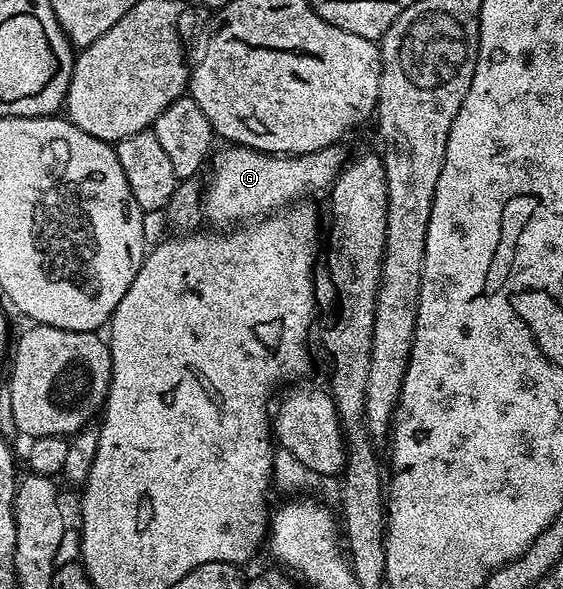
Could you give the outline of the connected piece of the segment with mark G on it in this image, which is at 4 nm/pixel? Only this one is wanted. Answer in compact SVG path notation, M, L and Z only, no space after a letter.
M228 144L223 148L227 149L210 158L211 178L206 178L203 191L203 216L215 227L251 223L306 198L303 196L313 189L326 190L349 160L342 144L298 155L259 153L244 145Z

